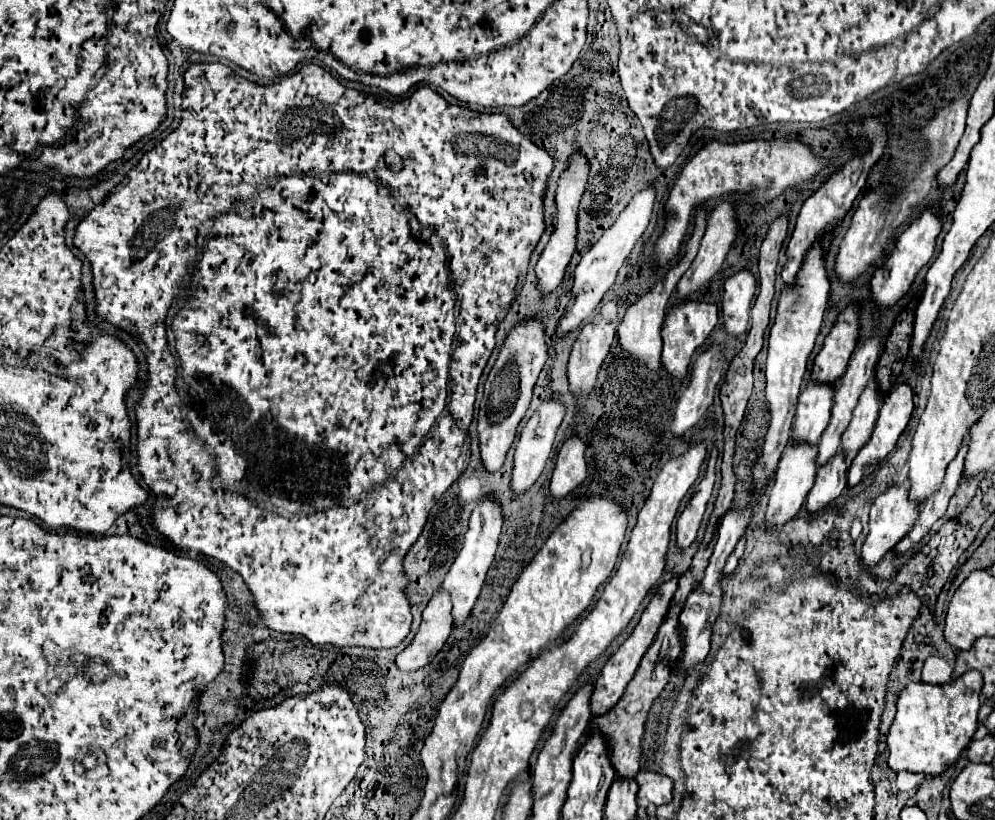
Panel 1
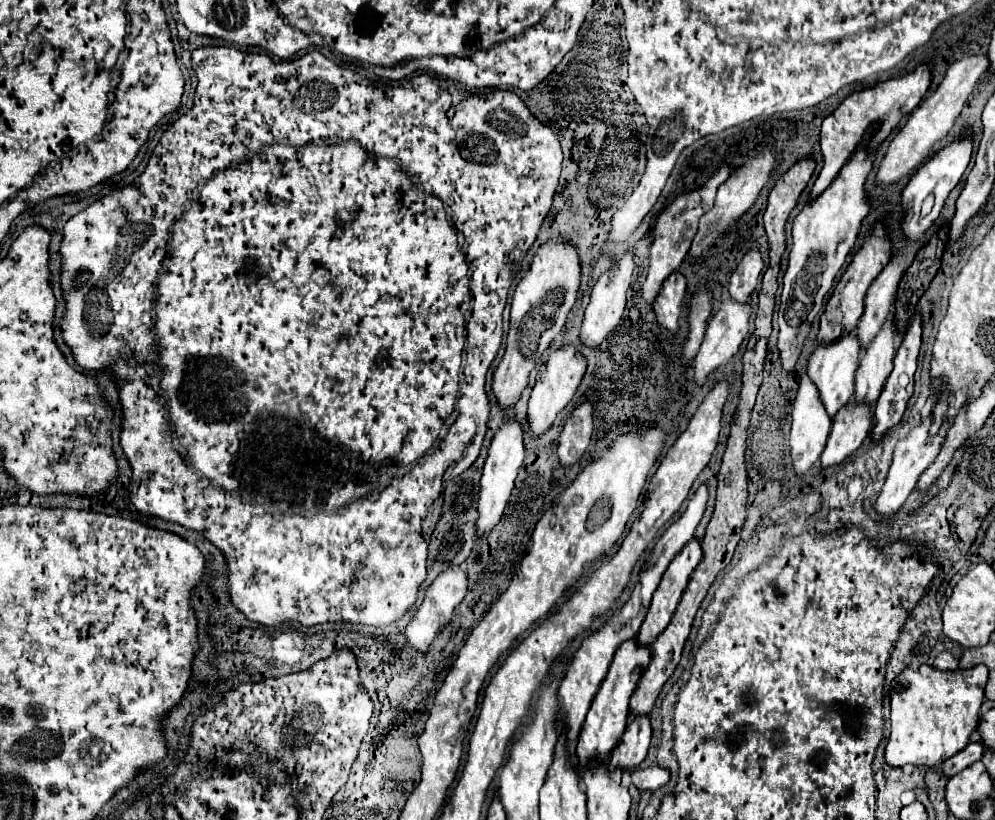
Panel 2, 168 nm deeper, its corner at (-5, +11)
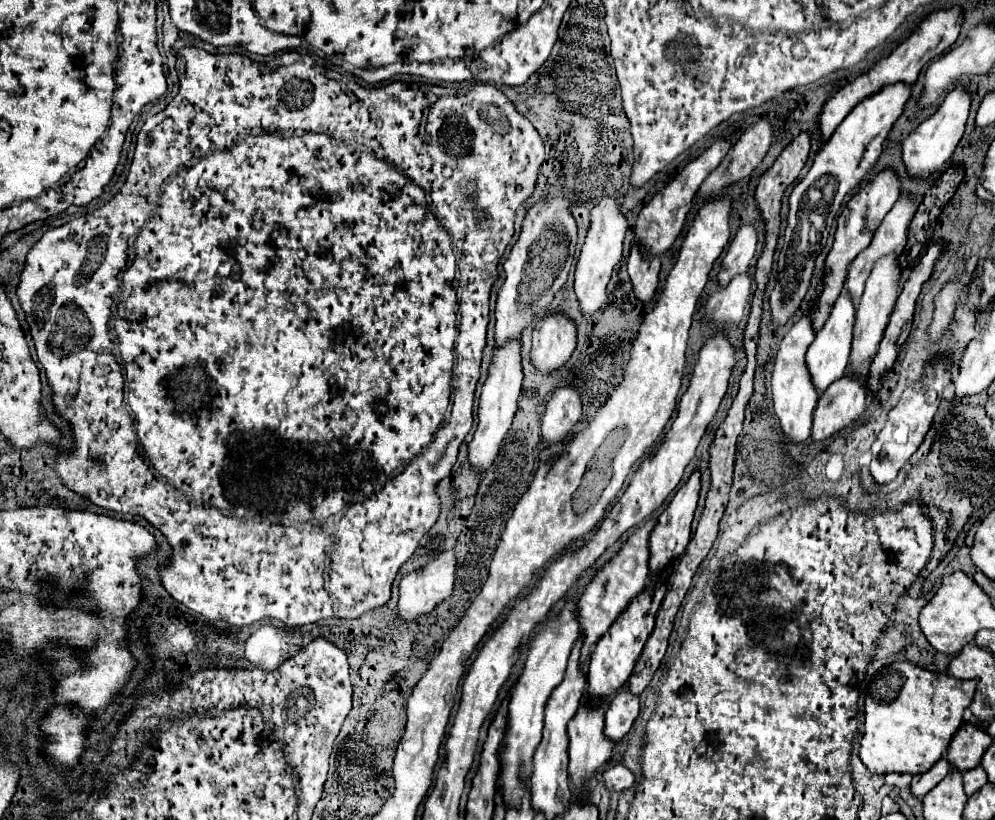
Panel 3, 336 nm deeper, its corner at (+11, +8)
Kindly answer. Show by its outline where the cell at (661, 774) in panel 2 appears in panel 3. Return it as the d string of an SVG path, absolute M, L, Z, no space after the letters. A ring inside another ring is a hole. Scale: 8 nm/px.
M614 765L614 767L606 769L602 779L604 779L604 785L610 791L624 791L624 789L634 787L634 783L636 783L634 773L628 767L624 767L624 765Z

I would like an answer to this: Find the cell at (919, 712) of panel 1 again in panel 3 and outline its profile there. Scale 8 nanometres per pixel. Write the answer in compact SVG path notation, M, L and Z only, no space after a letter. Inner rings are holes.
M896 661L868 683L864 703L864 737L860 759L872 773L922 773L946 755L950 739L962 725L962 713L970 705L976 679L962 681L946 673L934 673L918 665Z

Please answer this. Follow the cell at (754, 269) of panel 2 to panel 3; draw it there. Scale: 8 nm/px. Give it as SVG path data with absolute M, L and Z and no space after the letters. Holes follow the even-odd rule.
M750 225L740 227L740 231L736 233L734 241L728 247L726 257L722 259L722 267L718 273L720 289L724 289L732 281L732 277L748 271L750 261L756 253L756 243L758 243L758 239L756 239L754 227L750 227Z

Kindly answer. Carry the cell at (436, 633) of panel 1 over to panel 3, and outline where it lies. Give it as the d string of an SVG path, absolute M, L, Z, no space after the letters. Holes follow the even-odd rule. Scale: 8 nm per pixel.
M446 551L446 553L438 555L434 561L430 561L424 569L418 569L418 571L402 577L400 599L398 599L398 607L396 607L396 619L402 623L412 623L418 617L428 615L444 599L448 599L452 595L452 587L454 587L454 571L456 571L454 551Z

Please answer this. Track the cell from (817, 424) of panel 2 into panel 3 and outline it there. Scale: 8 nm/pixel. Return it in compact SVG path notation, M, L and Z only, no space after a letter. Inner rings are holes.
M808 315L802 317L782 339L780 349L776 353L776 363L774 363L774 371L772 371L772 401L774 401L774 411L780 419L782 425L782 433L784 433L784 441L786 443L804 443L810 437L810 429L812 429L812 413L814 407L818 403L818 393L812 387L808 369L806 369L806 349L814 339L814 331L810 327L810 319Z

